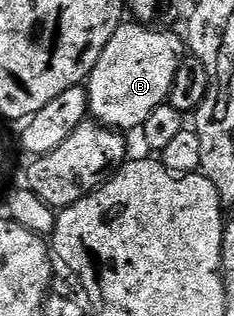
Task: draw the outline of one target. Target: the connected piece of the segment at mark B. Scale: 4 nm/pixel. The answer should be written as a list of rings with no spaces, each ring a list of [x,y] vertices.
[[[123,23],[117,28],[115,35],[111,35],[111,43],[107,43],[107,47],[103,47],[103,55],[99,55],[99,63],[95,63],[95,67],[89,72],[87,82],[89,99],[84,86],[68,88],[26,122],[23,127],[26,128],[21,135],[21,143],[29,153],[28,156],[38,157],[49,154],[55,147],[59,147],[63,140],[71,135],[71,131],[75,131],[75,128],[87,119],[88,107],[93,112],[90,113],[92,120],[107,125],[110,129],[126,131],[125,129],[140,130],[145,124],[147,115],[151,115],[151,111],[155,111],[155,107],[168,102],[169,92],[175,83],[175,71],[179,71],[179,63],[184,61],[187,56],[186,42],[178,34],[177,38],[173,33],[164,33],[163,30],[157,29],[161,27],[150,27],[140,23],[129,24]]]

